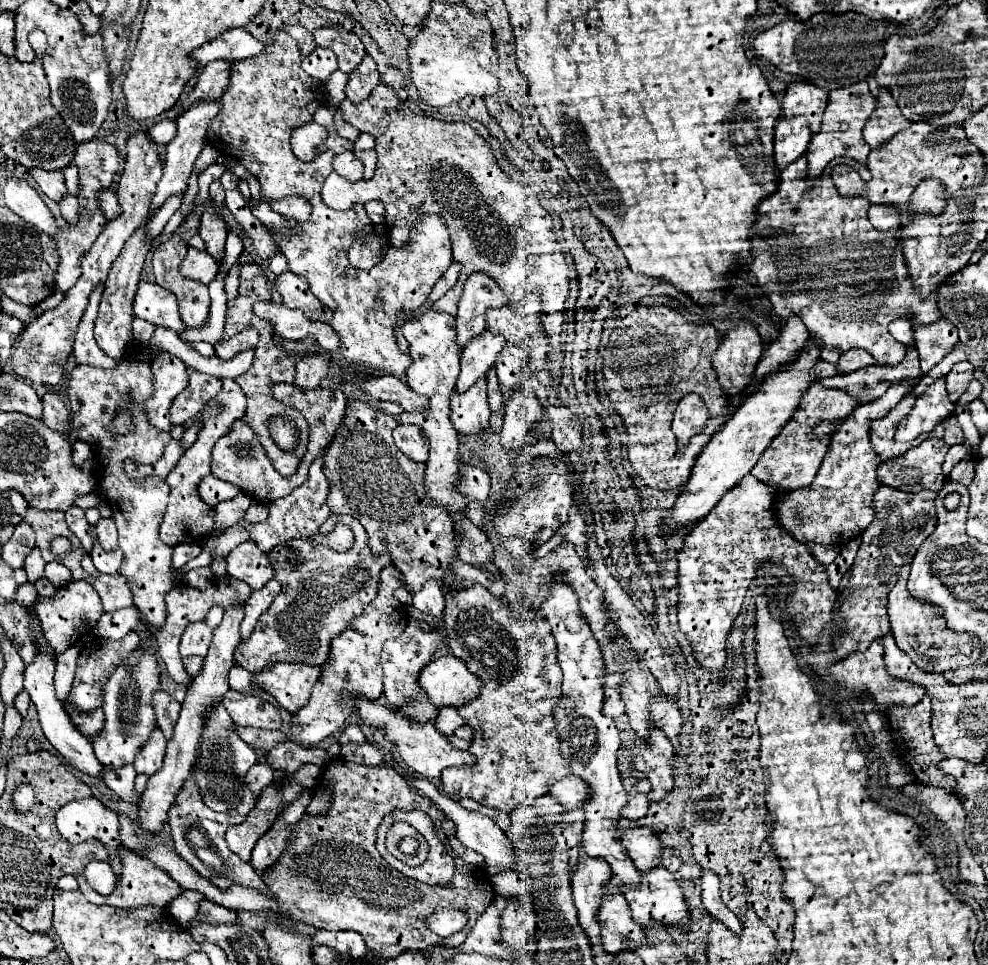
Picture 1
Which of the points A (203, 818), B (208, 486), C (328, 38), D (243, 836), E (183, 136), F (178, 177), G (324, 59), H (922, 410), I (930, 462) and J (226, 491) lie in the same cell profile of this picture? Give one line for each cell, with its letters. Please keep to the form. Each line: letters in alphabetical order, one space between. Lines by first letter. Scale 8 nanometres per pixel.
A
B J
C
D
E F
G
H
I

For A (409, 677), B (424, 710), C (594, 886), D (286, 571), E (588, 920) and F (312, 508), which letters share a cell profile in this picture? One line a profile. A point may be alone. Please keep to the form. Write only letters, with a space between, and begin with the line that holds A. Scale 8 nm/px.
A B
C E
D
F

